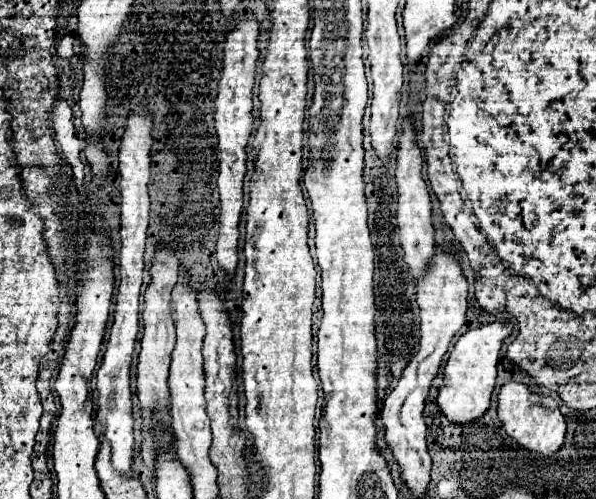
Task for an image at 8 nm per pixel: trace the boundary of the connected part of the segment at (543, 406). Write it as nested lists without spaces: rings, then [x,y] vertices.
[[[515,380],[505,382],[497,394],[497,414],[507,434],[515,438],[523,448],[539,452],[541,456],[549,456],[563,446],[565,418],[559,412],[557,402],[543,394],[533,394],[527,384],[519,384]]]

